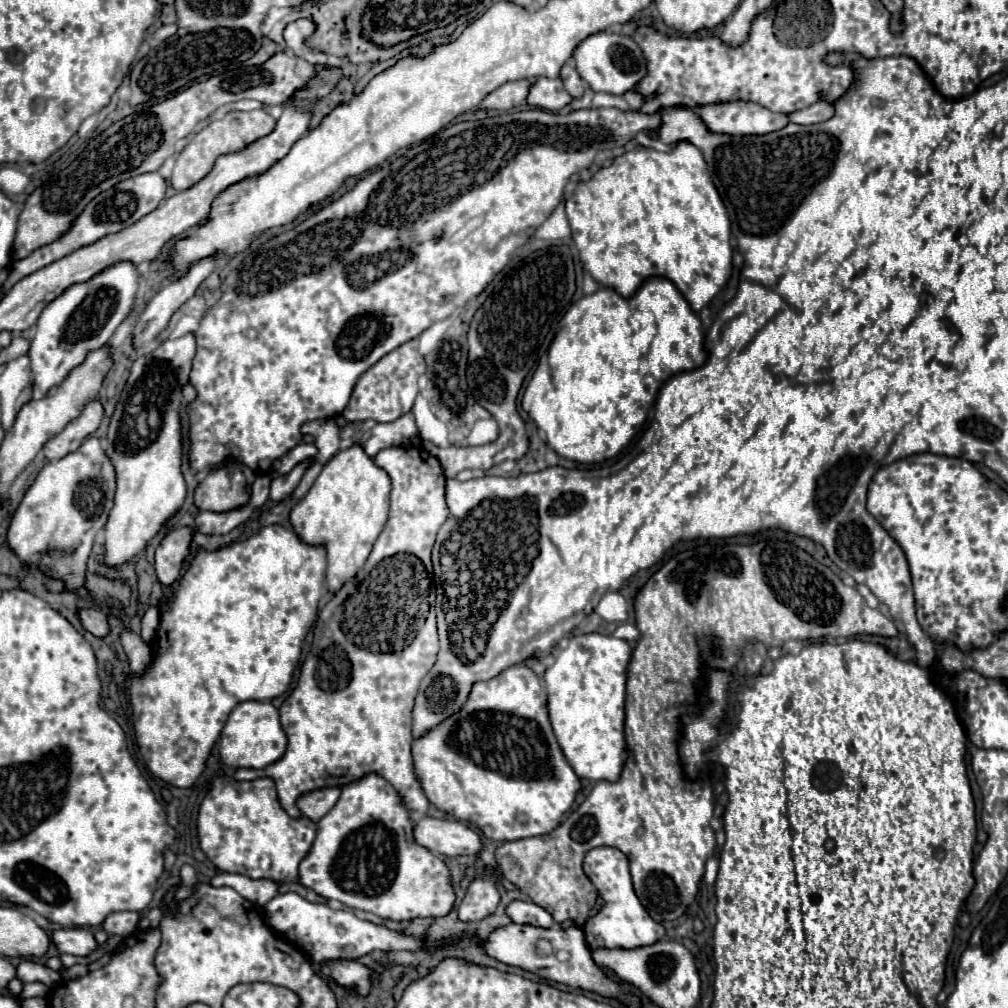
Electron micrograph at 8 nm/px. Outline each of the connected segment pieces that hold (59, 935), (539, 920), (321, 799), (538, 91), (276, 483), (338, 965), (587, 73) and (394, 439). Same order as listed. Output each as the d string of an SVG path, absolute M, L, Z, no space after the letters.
M59 928L51 932L51 942L61 954L73 956L87 956L91 950L97 948L93 934L85 928Z
M515 900L509 904L507 914L515 924L529 924L529 926L541 926L541 928L555 926L555 920L551 918L551 914L533 902Z
M319 788L315 792L307 792L297 800L297 808L303 816L307 816L313 822L319 822L337 800L337 788Z
M535 78L529 86L527 104L543 110L561 110L565 108L573 98L563 88L563 82L559 78L547 80L547 78Z
M307 460L301 462L299 466L295 466L289 474L277 476L277 478L271 480L271 494L269 494L269 498L271 498L273 502L287 500L287 498L293 494L295 486L299 484L299 476L303 476L303 464L307 464Z
M331 960L331 962L325 962L321 970L325 976L333 976L337 984L357 988L359 994L367 994L371 988L369 968L355 960Z
M611 32L591 34L583 42L577 44L573 58L575 58L575 64L577 64L579 76L595 92L623 94L627 90L633 90L635 84L647 74L641 48L635 44L635 40L631 36L623 36L623 34L611 34Z
M407 412L393 422L381 422L373 426L359 438L359 444L365 448L369 456L375 456L379 450L389 448L389 446L413 444L415 438L417 438L415 418L411 412Z

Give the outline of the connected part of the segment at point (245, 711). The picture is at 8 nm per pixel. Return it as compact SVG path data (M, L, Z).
M241 702L229 714L219 736L219 754L227 766L233 768L265 768L283 756L287 736L279 722L279 712L271 702Z

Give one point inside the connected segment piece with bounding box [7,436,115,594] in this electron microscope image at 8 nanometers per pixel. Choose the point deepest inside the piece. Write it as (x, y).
(70, 500)

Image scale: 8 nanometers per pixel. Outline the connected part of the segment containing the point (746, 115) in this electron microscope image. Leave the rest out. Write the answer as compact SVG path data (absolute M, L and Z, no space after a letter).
M719 102L693 108L703 116L703 122L711 132L727 132L727 134L767 134L787 126L787 116L779 112L771 112L765 106L755 102Z

